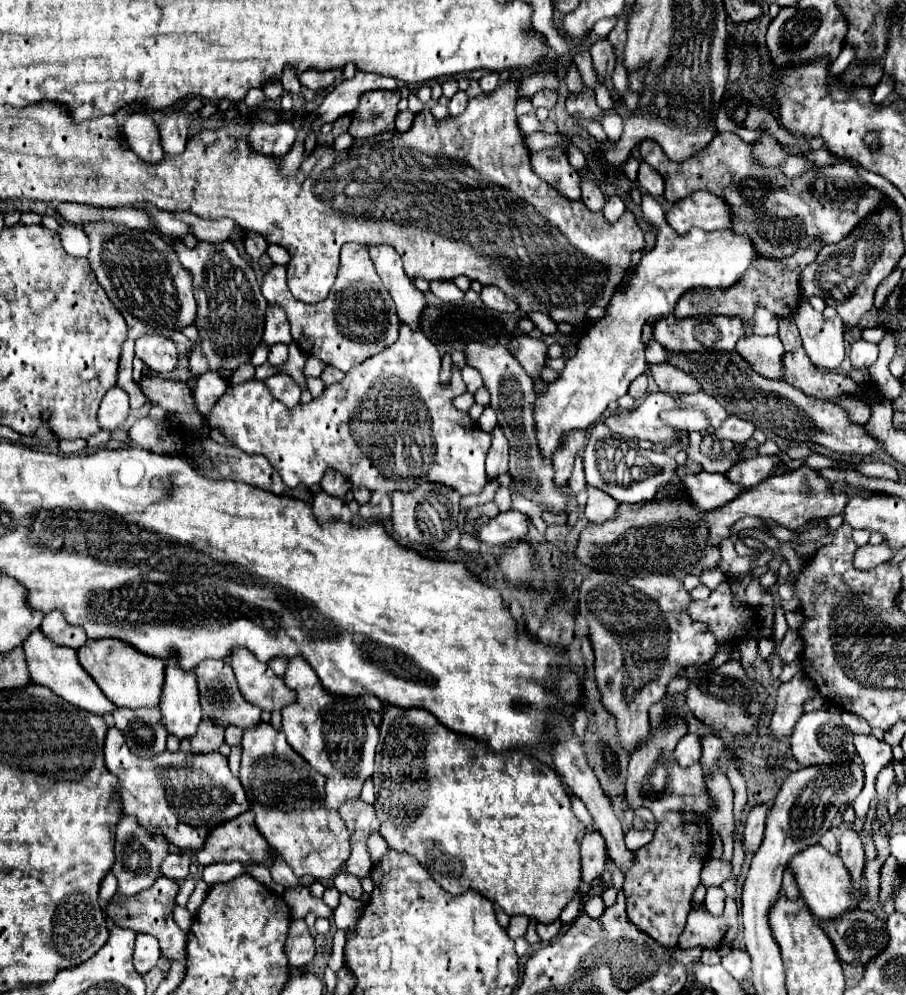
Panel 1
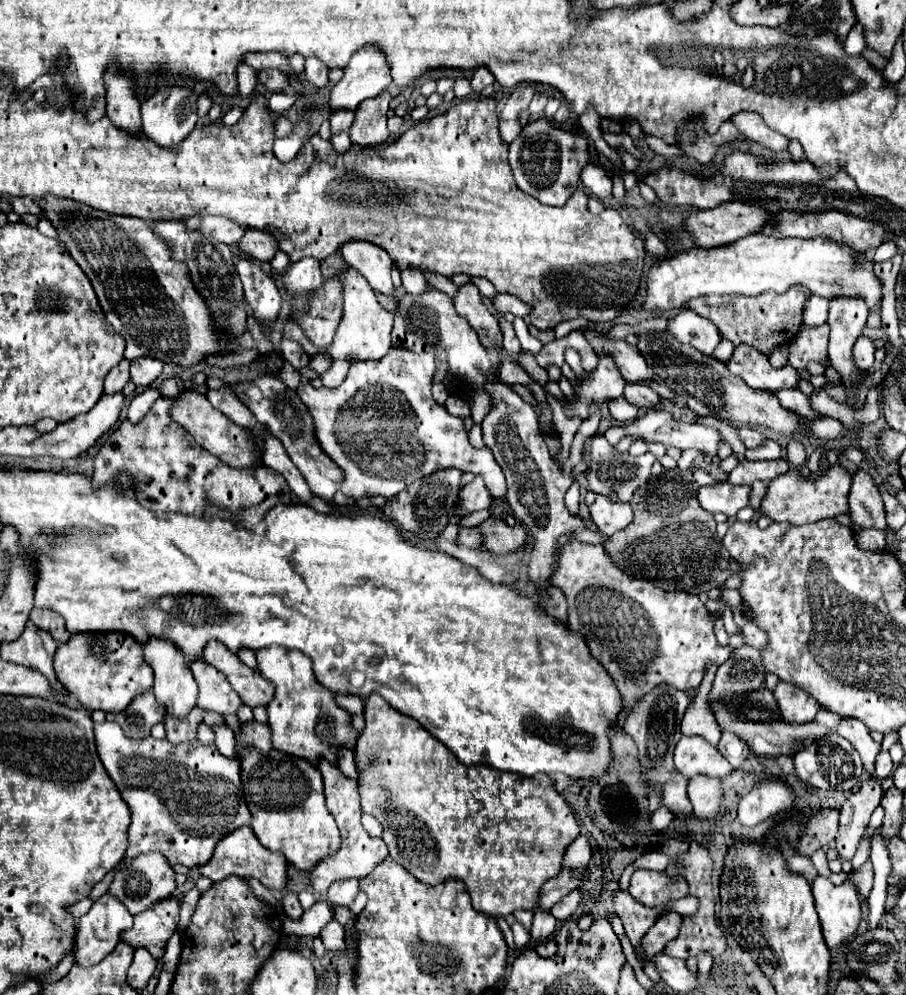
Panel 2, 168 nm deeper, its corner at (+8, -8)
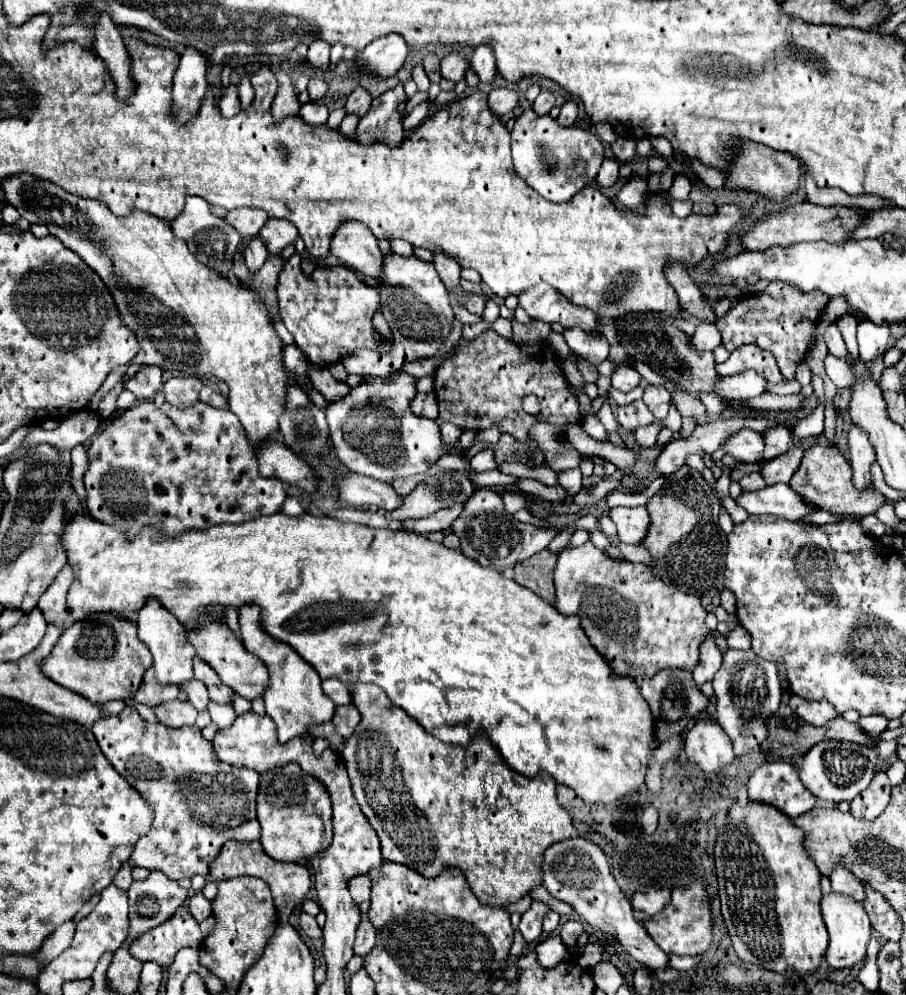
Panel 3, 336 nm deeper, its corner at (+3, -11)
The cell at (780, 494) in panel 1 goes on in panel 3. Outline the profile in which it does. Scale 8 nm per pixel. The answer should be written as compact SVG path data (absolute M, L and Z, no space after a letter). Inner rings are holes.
M816 443L814 447L804 451L804 459L794 473L794 479L790 479L790 487L796 489L796 493L810 503L814 509L824 509L832 515L868 515L874 513L882 503L884 495L878 493L876 489L868 491L858 491L852 485L852 469L850 463L842 457L842 453L826 443Z

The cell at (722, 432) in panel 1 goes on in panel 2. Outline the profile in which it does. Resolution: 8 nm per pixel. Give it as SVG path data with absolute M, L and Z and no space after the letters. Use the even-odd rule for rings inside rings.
M743 426L739 430L739 436L741 436L741 442L747 448L759 448L759 446L763 446L767 442L767 438L763 434L759 434L755 428L747 428L747 426Z

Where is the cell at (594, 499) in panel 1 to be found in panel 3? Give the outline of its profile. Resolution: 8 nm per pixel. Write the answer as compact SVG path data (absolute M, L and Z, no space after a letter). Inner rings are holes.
M612 507L608 517L616 523L620 539L634 545L646 535L650 523L646 507Z

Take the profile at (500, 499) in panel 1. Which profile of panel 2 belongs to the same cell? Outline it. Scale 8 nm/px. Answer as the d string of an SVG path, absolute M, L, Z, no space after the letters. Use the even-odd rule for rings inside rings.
M490 509L473 512L461 520L459 527L475 527L487 520L491 515L492 511Z

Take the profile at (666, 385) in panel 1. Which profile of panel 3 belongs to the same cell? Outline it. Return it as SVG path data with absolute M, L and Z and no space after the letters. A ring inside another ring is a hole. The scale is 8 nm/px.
M548 283L534 285L518 295L518 307L522 307L532 319L544 323L560 323L564 329L582 327L588 335L600 337L598 317L584 307L572 305L564 295L552 289Z

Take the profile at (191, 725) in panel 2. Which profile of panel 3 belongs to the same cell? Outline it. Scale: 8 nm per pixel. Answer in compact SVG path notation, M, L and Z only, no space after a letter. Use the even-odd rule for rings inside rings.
M174 699L170 703L162 703L162 705L154 707L154 713L160 719L160 723L174 727L174 729L194 725L196 715L198 715L198 711L188 701L180 701L180 699Z

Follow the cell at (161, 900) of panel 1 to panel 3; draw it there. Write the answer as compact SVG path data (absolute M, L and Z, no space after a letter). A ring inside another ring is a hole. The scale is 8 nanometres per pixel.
M182 905L166 923L162 923L162 927L154 927L154 931L134 939L130 955L140 961L156 961L160 967L168 967L174 961L176 951L184 947L198 947L200 941L200 927L188 913L188 907Z

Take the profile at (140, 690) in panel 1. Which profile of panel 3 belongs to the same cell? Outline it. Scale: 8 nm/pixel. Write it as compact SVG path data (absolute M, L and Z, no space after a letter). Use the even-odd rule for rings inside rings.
M94 613L88 619L68 627L52 653L44 659L42 671L54 683L90 699L92 703L126 701L138 691L144 673L152 667L152 655L148 647L136 635L136 623L110 615Z

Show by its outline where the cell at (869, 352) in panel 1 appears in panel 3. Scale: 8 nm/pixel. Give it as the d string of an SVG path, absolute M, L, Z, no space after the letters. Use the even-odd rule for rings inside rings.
M862 319L858 323L858 345L860 345L860 359L864 363L882 357L888 349L890 329L886 323L876 325L870 319Z

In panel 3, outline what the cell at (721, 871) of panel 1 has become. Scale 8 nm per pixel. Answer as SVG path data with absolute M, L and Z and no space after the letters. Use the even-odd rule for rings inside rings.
M692 879L686 887L674 889L672 901L664 907L662 913L646 921L644 927L654 939L654 943L668 955L706 953L712 945L712 911L710 911L710 897L706 893L706 883L702 879Z

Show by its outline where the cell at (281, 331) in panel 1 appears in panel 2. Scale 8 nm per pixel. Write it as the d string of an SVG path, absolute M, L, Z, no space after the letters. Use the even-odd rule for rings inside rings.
M249 258L239 260L237 272L241 276L245 298L253 310L253 316L261 324L273 324L281 308L281 296L275 282Z

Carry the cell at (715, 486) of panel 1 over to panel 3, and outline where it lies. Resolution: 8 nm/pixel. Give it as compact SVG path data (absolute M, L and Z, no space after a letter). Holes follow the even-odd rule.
M776 483L752 493L746 491L734 501L750 515L778 515L788 521L798 521L812 511L812 507L806 505L786 483Z

